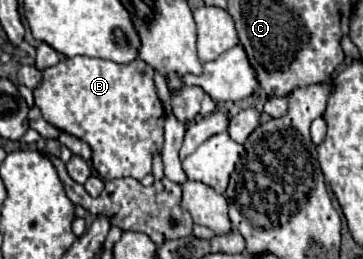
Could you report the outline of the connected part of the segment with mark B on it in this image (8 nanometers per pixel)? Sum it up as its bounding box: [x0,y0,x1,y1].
[34,56,164,180]

